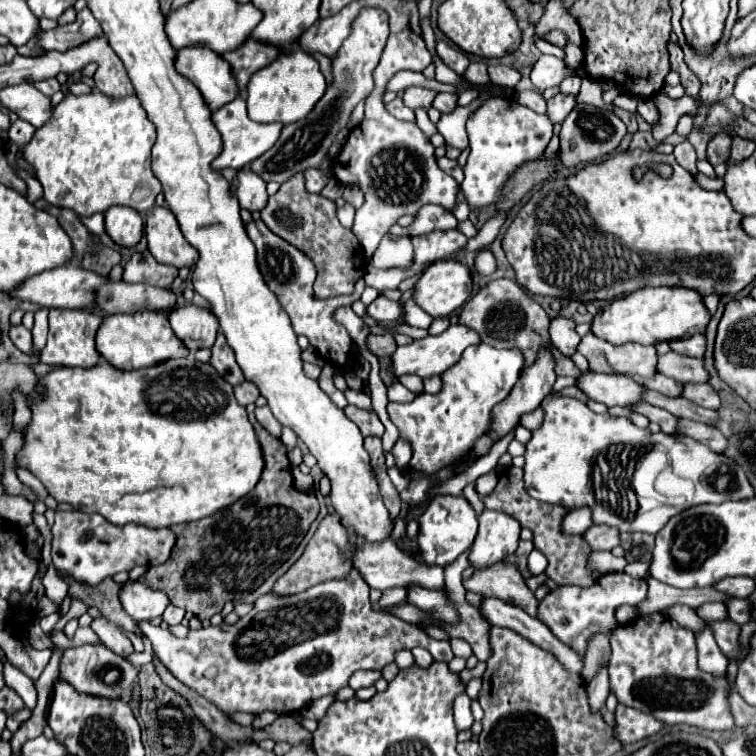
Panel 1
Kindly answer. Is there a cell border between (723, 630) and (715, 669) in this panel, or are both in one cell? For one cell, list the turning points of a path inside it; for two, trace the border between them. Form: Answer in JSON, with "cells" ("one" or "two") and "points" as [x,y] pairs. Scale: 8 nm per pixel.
{"cells":"two","points":[[706,625],[712,630],[714,639],[722,653],[729,658]]}

